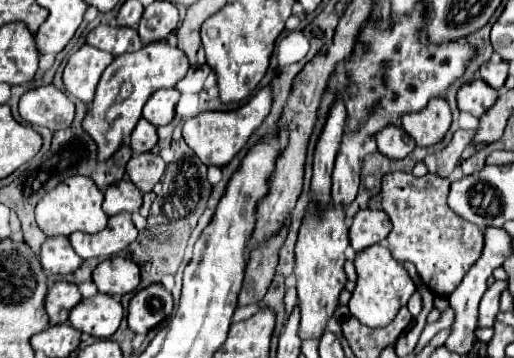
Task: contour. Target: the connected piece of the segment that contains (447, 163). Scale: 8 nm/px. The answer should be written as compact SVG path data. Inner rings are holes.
M456 130L452 134L452 140L440 152L428 154L424 158L424 162L428 166L428 172L438 174L438 176L450 176L452 170L456 168L458 160L460 160L462 150L470 144L472 136L474 136L474 130Z

